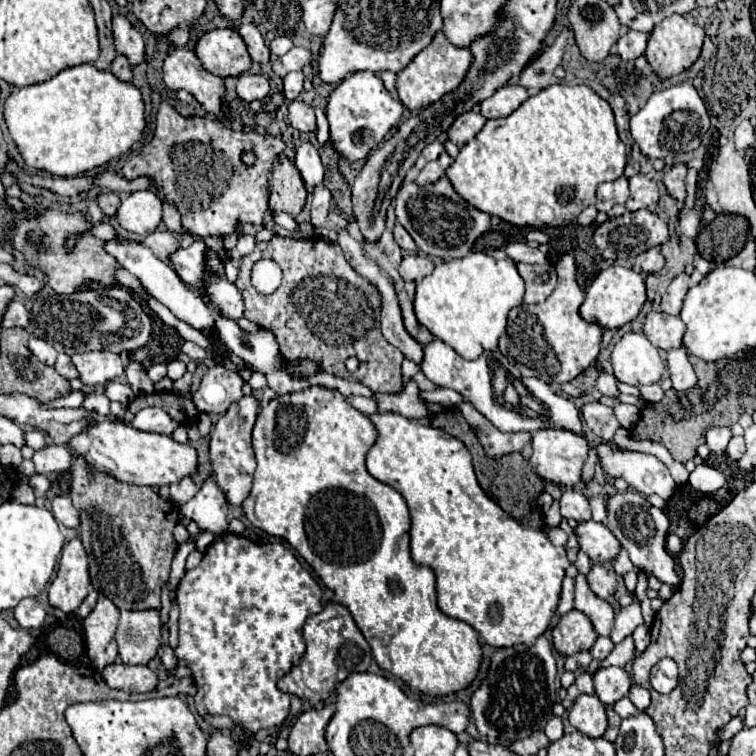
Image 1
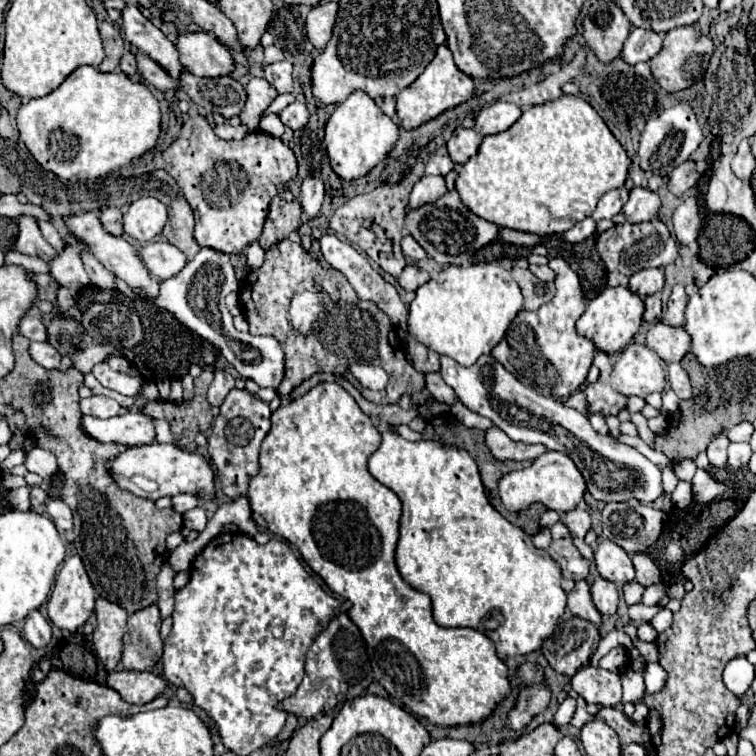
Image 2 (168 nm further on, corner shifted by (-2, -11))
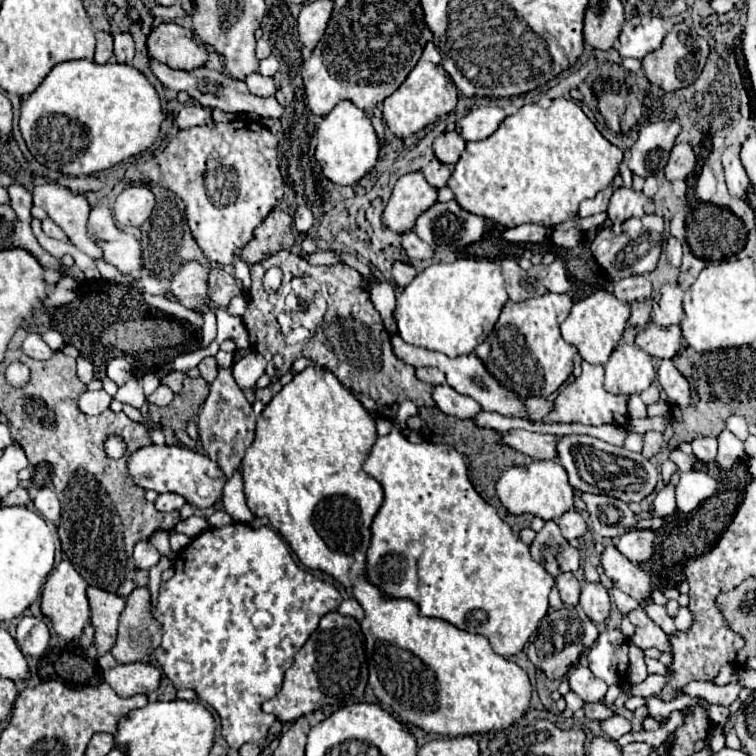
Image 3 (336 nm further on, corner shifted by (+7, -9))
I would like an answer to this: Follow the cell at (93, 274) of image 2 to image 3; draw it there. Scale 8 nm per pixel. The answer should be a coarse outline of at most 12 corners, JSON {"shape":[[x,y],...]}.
{"shape":[[50,219],[42,221],[42,231],[52,239],[68,243],[66,233]]}

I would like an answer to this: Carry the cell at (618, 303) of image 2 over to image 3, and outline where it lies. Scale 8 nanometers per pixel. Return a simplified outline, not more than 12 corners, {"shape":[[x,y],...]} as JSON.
{"shape":[[598,289],[574,303],[562,337],[604,365],[630,303]]}

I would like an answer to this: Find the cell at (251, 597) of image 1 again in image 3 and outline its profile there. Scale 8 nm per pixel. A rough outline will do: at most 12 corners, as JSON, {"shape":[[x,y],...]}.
{"shape":[[270,527],[206,529],[160,585],[154,655],[222,721],[342,603]]}

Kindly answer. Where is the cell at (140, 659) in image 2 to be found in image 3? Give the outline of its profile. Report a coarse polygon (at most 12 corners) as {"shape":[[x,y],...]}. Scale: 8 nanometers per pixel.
{"shape":[[134,589],[120,615],[112,655],[146,661],[160,645],[150,593]]}

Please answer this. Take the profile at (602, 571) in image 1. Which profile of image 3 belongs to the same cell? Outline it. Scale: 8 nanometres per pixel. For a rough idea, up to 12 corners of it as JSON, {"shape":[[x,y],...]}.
{"shape":[[584,583],[580,607],[594,623],[610,613],[610,595],[600,583]]}

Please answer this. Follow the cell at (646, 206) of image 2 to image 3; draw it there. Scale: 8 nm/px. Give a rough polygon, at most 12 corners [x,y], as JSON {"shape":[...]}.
{"shape":[[632,187],[610,199],[608,217],[622,223],[642,217],[650,199]]}

